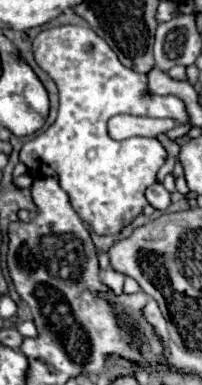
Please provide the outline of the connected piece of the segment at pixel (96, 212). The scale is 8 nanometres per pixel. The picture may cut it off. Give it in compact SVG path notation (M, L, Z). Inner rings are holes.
M62 25L44 29L32 41L32 49L38 65L44 71L48 71L58 85L60 111L54 125L48 127L48 131L22 145L20 161L34 177L38 177L38 173L40 177L56 177L60 187L68 193L74 211L96 235L118 235L146 207L144 191L156 181L156 173L166 163L168 151L158 139L150 137L130 137L124 141L114 141L106 133L106 121L118 113L130 113L142 117L172 117L186 121L184 103L174 95L162 95L162 97L144 95L142 91L146 85L146 77L128 71L118 61L116 53L108 47L108 43L104 43L104 39L100 39L100 35L92 31L88 25Z

